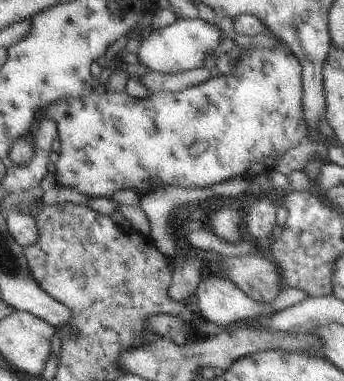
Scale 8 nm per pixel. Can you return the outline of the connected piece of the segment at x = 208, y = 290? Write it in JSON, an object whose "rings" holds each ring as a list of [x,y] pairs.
{"rings":[[[202,275],[201,282],[195,289],[195,296],[197,296],[197,306],[199,309],[199,315],[203,316],[207,322],[213,322],[215,326],[227,326],[236,324],[239,320],[245,320],[245,318],[261,318],[261,316],[273,316],[275,312],[279,310],[285,310],[285,308],[293,306],[298,302],[307,300],[309,296],[307,292],[299,290],[299,288],[287,288],[283,289],[283,292],[270,302],[269,304],[261,304],[261,302],[255,302],[251,300],[247,294],[243,294],[237,288],[233,286],[231,280],[223,278],[223,276],[211,276]]]}

